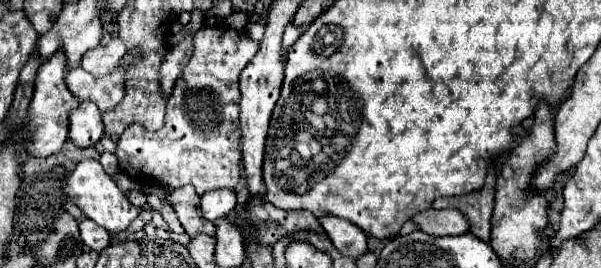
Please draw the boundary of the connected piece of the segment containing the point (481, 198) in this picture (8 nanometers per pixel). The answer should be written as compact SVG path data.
M490 165L482 189L458 197L438 197L432 201L432 207L458 209L468 219L470 233L474 233L482 241L490 241L490 215L494 209L494 193L496 193L496 171L494 165Z

